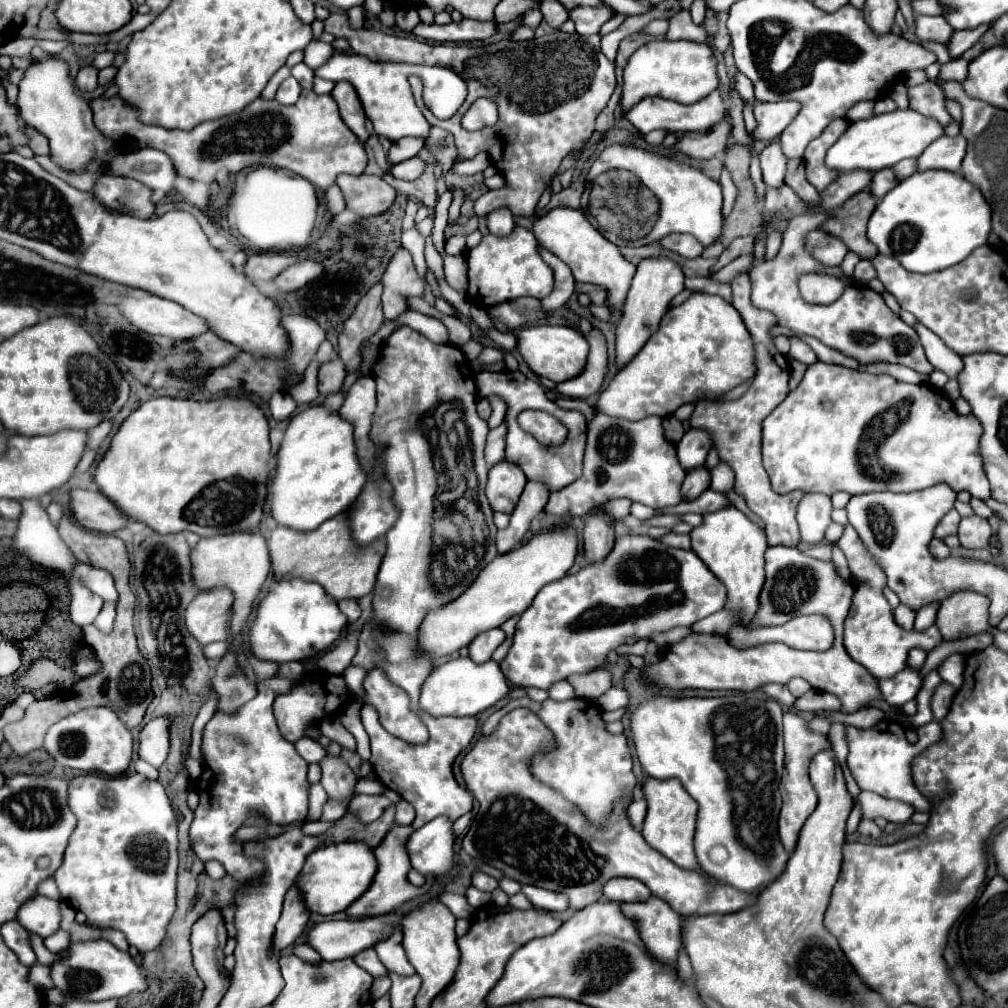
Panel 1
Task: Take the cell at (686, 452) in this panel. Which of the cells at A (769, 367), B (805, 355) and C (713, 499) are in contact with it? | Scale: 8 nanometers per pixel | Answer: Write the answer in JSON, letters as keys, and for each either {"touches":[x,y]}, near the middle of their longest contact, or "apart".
{"A":{"touches":[708,432]},"B":"apart","C":"apart"}

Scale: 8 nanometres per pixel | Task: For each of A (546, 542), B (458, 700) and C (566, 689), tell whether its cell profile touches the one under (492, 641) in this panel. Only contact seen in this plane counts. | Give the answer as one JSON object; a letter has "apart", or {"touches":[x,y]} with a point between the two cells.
{"A":{"touches":[480,633]},"B":{"touches":[479,663]},"C":"apart"}

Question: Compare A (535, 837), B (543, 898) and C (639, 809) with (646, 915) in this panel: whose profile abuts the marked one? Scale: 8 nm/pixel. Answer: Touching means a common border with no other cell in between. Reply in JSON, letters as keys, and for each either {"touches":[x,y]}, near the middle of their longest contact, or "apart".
{"A":{"touches":[667,903]},"B":"apart","C":"apart"}

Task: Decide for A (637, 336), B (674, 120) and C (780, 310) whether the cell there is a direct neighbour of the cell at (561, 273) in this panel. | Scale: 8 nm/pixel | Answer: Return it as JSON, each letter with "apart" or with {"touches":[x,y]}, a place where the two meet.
{"A":"apart","B":"apart","C":"apart"}

